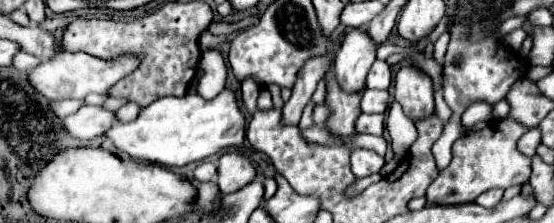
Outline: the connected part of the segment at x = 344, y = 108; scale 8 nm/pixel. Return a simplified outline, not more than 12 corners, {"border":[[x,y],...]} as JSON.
{"border":[[329,70],[327,104],[333,110],[327,128],[355,134],[361,94],[345,94]]}

